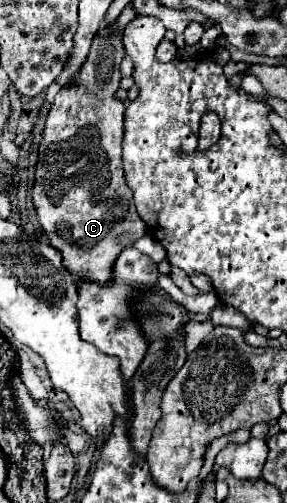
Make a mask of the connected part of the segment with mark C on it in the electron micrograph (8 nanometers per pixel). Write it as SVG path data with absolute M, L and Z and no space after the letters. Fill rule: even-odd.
M117 23L103 25L95 33L87 63L79 69L79 75L75 75L75 83L69 83L57 93L45 123L43 141L39 145L33 203L39 223L49 235L49 243L63 253L63 265L71 271L75 283L77 279L91 279L105 285L111 279L113 261L119 257L119 251L131 247L139 237L147 233L147 225L139 219L135 211L133 191L127 187L121 163L125 105L115 95L123 77L119 69L121 59L125 57L121 37L123 29L119 29Z

